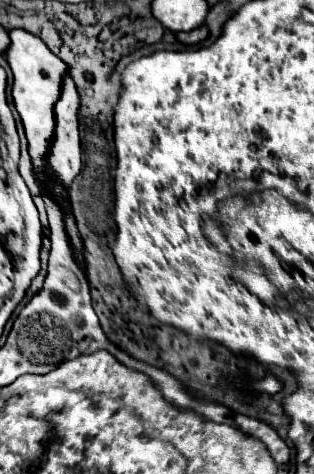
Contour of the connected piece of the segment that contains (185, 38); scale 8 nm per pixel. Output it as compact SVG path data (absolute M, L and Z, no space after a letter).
M200 26L200 28L192 30L192 32L176 32L174 36L182 44L198 44L198 42L202 42L208 36L208 28L206 26Z

